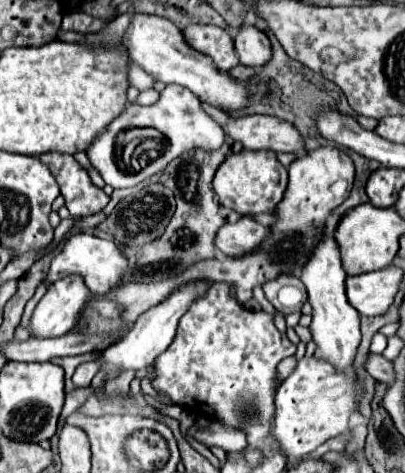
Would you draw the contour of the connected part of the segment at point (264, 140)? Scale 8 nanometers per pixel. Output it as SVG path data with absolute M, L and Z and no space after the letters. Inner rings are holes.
M201 102L203 110L223 126L223 130L243 144L245 150L271 150L271 152L299 152L305 148L305 142L297 128L277 116L243 116L229 118L223 110Z

